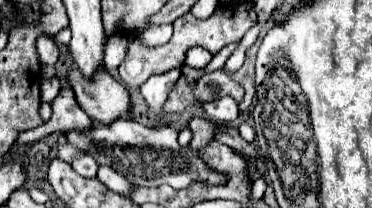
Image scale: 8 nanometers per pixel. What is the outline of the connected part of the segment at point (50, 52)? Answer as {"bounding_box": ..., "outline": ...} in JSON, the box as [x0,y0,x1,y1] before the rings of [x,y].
{"bounding_box":[36,36,58,66],"outline":[[[40,36],[36,40],[36,48],[38,48],[38,56],[40,56],[40,60],[44,64],[52,64],[52,66],[56,64],[56,60],[58,60],[58,46],[56,46],[56,42],[50,36]]]}

